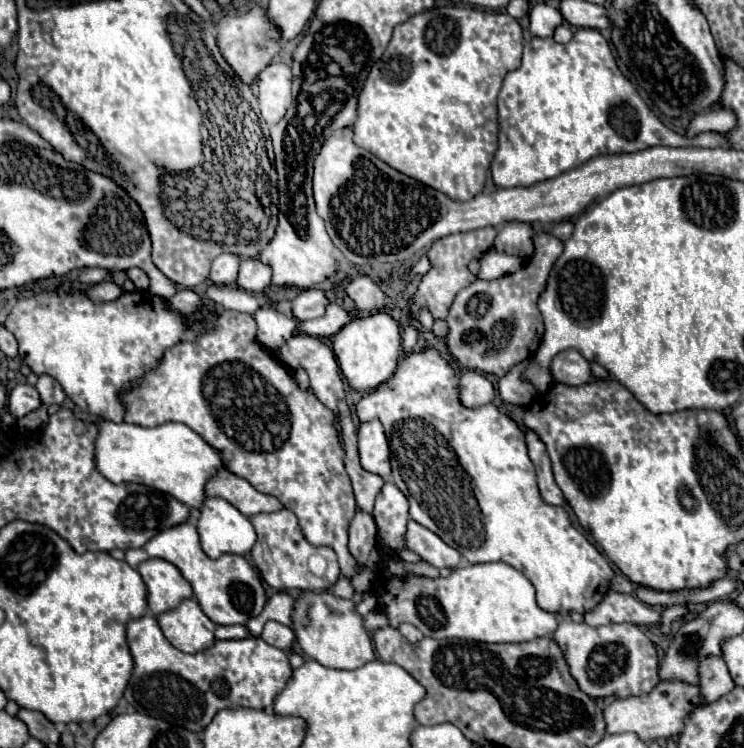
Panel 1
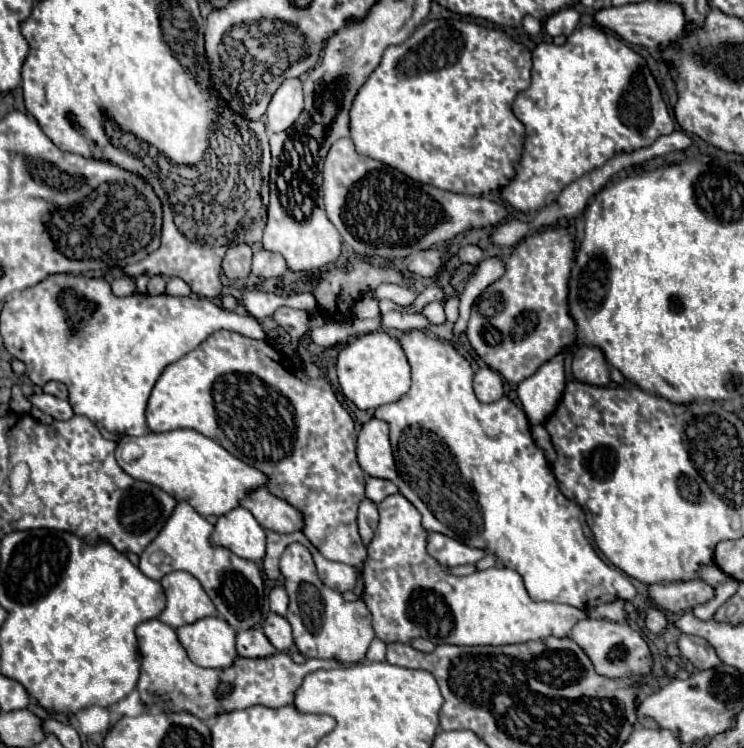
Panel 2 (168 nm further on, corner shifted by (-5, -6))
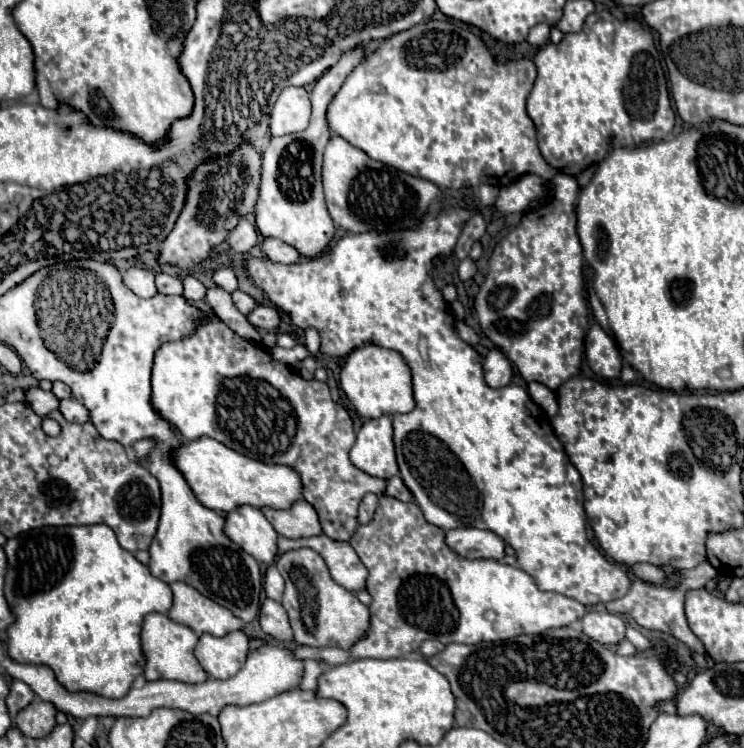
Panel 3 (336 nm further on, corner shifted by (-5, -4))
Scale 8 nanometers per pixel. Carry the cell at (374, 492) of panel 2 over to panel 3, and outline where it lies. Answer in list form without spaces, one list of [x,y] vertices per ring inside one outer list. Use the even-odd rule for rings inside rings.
[[[392,476],[390,480],[386,480],[386,490],[384,490],[384,494],[386,494],[386,496],[392,496],[392,498],[398,498],[398,500],[402,500],[402,502],[412,502],[410,490],[404,488],[400,476]]]

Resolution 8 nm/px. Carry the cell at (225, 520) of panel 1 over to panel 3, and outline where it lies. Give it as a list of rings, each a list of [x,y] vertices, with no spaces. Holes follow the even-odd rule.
[[[238,506],[236,510],[228,512],[224,532],[234,544],[238,544],[246,554],[254,556],[258,562],[274,562],[274,556],[278,554],[278,534],[258,508]]]

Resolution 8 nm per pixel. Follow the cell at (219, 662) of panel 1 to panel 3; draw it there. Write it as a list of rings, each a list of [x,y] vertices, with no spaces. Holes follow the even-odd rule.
[[[148,614],[142,622],[140,638],[142,638],[142,652],[146,658],[144,678],[148,682],[176,680],[176,682],[196,684],[196,682],[206,682],[210,678],[208,672],[194,658],[194,646],[198,642],[198,636],[190,628],[172,622],[166,614]]]

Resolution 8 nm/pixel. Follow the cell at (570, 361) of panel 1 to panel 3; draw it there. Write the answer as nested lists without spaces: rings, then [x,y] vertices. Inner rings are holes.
[[[596,324],[590,328],[584,340],[586,350],[586,362],[590,370],[600,378],[618,378],[622,368],[622,358],[618,352],[616,342]]]

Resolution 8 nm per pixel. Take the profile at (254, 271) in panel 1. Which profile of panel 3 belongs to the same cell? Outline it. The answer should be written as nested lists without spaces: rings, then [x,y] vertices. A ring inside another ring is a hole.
[[[266,238],[262,242],[262,254],[278,264],[296,264],[300,260],[300,254],[290,248],[288,244],[284,244],[282,240],[274,240],[274,238]]]

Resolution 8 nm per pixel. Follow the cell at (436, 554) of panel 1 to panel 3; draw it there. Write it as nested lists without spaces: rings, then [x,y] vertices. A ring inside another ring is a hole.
[[[456,528],[446,532],[446,544],[462,558],[494,558],[504,556],[504,540],[494,532],[478,528]]]

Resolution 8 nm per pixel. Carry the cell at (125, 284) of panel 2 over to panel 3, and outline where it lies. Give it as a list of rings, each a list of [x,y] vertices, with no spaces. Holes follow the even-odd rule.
[[[130,268],[122,274],[122,282],[124,286],[128,286],[136,296],[140,298],[150,298],[156,294],[156,286],[154,286],[154,274],[142,268]]]

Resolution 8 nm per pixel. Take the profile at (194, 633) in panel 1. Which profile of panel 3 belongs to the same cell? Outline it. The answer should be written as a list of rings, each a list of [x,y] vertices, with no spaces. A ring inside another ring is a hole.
[[[242,630],[228,632],[226,636],[202,634],[194,656],[212,678],[230,678],[238,674],[248,658],[248,636]]]

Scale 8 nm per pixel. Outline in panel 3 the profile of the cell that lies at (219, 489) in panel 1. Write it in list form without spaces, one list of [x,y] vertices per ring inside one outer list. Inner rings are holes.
[[[304,500],[294,502],[288,510],[276,510],[276,508],[260,508],[260,510],[280,536],[302,538],[322,534],[316,510]]]

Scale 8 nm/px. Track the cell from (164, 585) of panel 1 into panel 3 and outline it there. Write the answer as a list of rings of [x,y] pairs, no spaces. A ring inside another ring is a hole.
[[[172,582],[170,588],[174,594],[174,604],[168,612],[168,618],[192,628],[198,636],[204,632],[224,636],[242,628],[242,622],[228,608],[212,602],[194,586],[186,582]]]

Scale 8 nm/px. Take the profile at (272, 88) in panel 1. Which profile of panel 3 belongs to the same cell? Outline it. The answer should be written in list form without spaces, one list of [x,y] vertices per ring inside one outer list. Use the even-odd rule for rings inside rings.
[[[288,86],[280,92],[272,112],[270,112],[270,132],[272,136],[284,136],[300,132],[310,120],[310,100],[302,86]]]

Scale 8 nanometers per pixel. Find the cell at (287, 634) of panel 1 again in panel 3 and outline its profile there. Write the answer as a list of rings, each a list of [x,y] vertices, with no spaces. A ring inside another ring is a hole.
[[[266,598],[260,610],[260,626],[266,634],[276,638],[278,642],[292,642],[292,628],[288,624],[288,614],[282,604]]]

